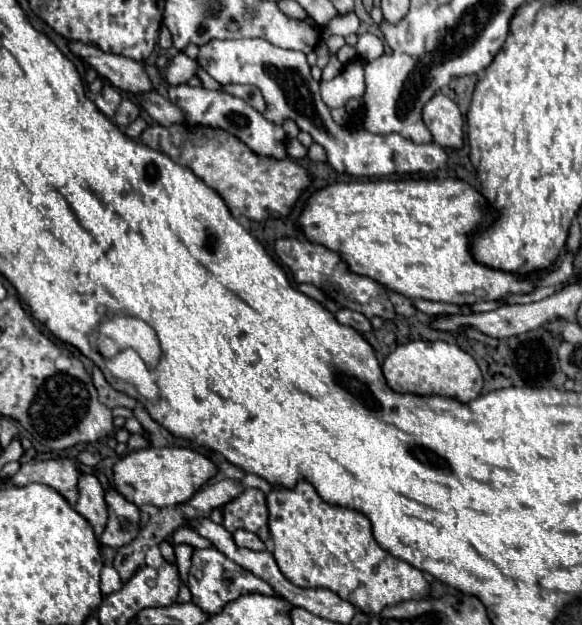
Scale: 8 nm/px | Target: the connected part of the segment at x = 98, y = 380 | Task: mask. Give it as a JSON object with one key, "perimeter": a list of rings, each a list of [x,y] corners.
{"perimeter":[[[94,366],[94,370],[92,370],[92,380],[94,380],[94,386],[96,386],[96,390],[98,390],[100,402],[104,402],[108,408],[114,408],[114,406],[134,408],[134,406],[136,406],[136,400],[134,400],[134,398],[130,398],[130,396],[124,394],[124,392],[114,390],[114,388],[106,382],[106,378],[104,378],[104,374],[100,372],[98,366]]]}

